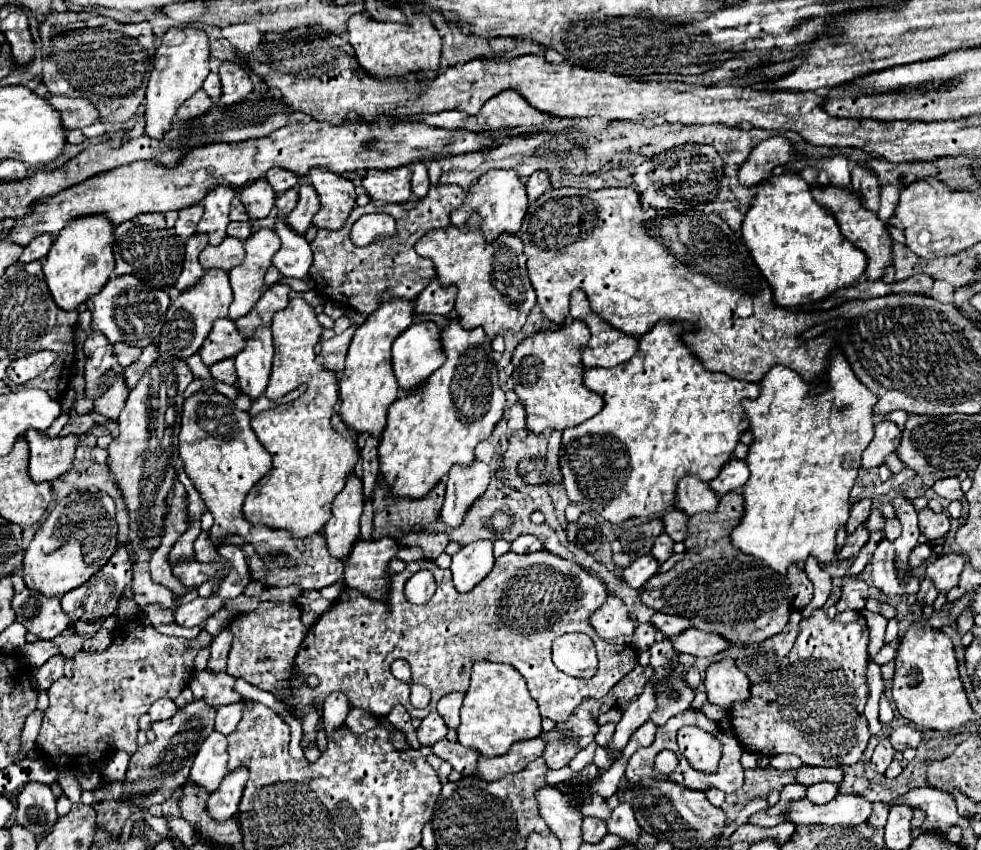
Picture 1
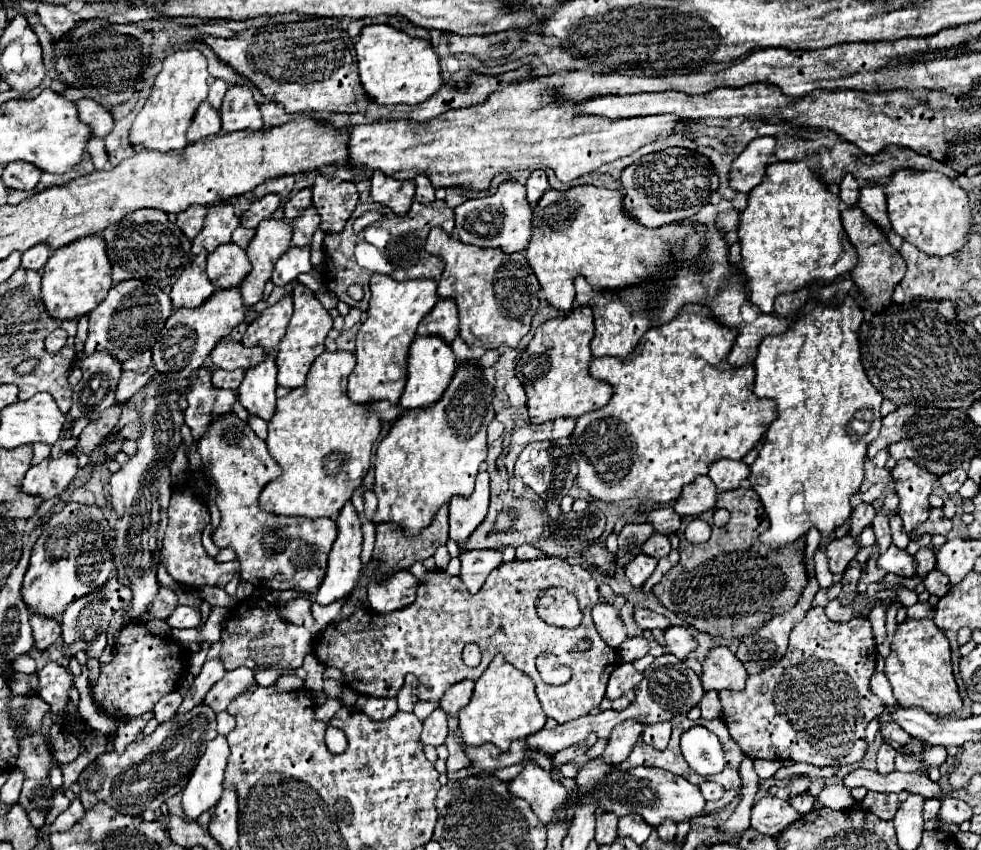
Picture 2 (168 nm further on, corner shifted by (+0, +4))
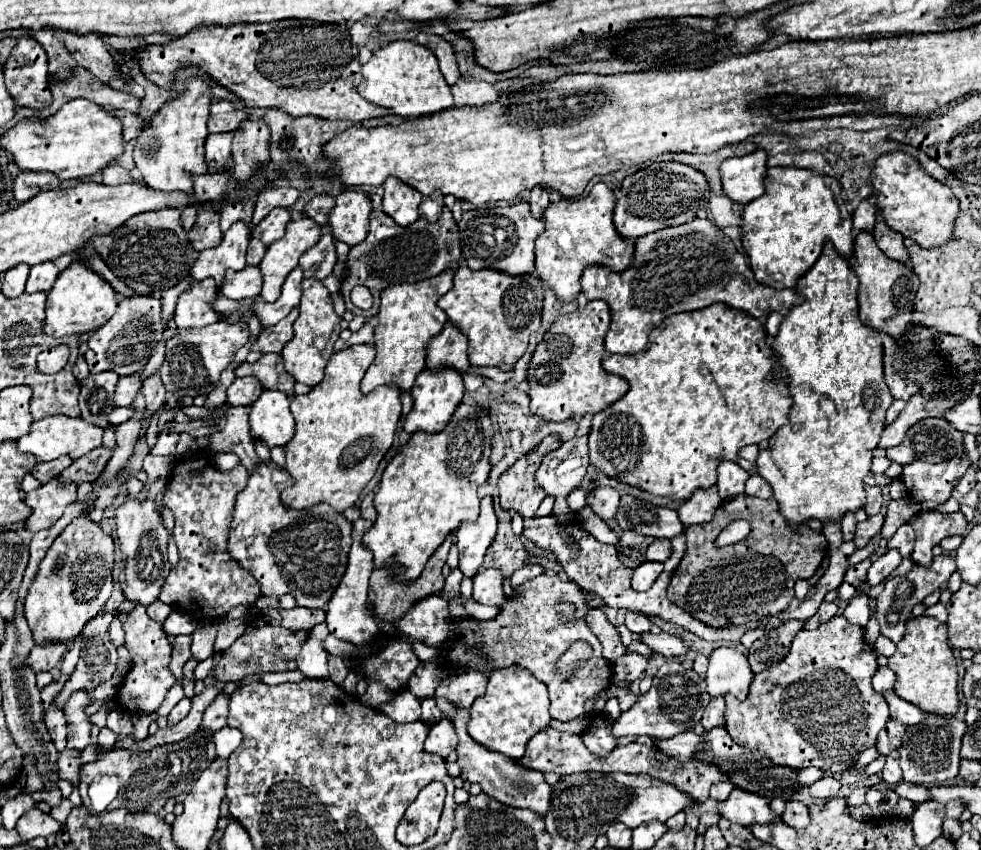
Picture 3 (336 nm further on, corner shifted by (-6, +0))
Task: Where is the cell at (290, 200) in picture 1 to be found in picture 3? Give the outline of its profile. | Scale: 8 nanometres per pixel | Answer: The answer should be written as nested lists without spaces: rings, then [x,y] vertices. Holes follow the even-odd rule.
[[[321,193],[321,195],[315,195],[303,209],[303,213],[307,217],[311,217],[315,223],[319,225],[325,225],[327,223],[327,213],[331,211],[333,207],[333,197],[327,195],[327,193]]]

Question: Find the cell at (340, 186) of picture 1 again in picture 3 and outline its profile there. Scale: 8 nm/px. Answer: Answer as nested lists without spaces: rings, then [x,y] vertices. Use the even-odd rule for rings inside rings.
[[[343,189],[335,197],[335,207],[329,211],[329,227],[335,241],[357,245],[367,237],[367,221],[371,213],[371,199],[363,191]]]

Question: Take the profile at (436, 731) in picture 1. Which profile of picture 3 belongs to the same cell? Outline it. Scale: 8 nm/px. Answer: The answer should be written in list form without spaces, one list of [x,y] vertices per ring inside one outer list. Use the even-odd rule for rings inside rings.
[[[441,719],[431,725],[429,737],[425,741],[425,751],[435,753],[439,757],[447,757],[457,747],[457,735],[451,719]]]

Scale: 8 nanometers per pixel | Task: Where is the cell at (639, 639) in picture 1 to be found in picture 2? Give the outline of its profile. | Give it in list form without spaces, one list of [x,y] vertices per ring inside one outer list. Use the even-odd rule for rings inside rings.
[[[631,637],[621,643],[619,651],[619,663],[635,663],[643,655],[649,653],[649,641],[645,637]]]

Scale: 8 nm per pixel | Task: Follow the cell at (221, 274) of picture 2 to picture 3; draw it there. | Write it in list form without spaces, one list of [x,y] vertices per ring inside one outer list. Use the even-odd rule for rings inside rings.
[[[247,265],[241,271],[227,271],[223,285],[221,285],[221,295],[229,299],[245,299],[245,297],[257,297],[261,291],[261,269]]]

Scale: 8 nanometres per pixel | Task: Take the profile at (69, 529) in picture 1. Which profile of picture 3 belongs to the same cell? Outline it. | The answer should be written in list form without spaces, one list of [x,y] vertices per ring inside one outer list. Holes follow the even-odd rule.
[[[87,515],[77,517],[61,531],[41,561],[37,577],[25,597],[25,619],[37,643],[75,639],[85,621],[103,611],[113,591],[113,557],[113,537],[105,535]]]

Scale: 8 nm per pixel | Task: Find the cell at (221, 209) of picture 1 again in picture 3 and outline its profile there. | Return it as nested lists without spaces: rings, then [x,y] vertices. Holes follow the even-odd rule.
[[[237,221],[225,233],[217,247],[205,249],[199,253],[197,261],[191,267],[193,279],[201,281],[205,277],[213,277],[217,287],[221,287],[223,275],[227,269],[243,269],[245,267],[245,251],[251,237],[251,229],[247,223]]]

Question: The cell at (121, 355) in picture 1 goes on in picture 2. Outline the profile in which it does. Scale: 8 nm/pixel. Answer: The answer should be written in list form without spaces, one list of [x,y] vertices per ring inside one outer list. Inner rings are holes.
[[[151,351],[135,355],[135,359],[129,359],[123,363],[123,369],[131,369],[137,373],[145,373],[149,367],[151,367]]]

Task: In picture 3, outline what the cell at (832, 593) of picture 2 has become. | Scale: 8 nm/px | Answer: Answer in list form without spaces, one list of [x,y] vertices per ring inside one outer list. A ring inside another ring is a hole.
[[[823,601],[821,607],[819,607],[819,611],[817,611],[817,613],[815,613],[807,623],[805,623],[805,627],[807,627],[807,629],[813,629],[813,627],[821,625],[823,621],[831,619],[833,615],[837,615],[837,611],[839,611],[837,603],[827,603],[827,601]]]

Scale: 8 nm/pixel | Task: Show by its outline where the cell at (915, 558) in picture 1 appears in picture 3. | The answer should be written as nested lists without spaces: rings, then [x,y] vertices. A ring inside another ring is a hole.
[[[889,549],[885,555],[881,555],[877,561],[873,561],[873,565],[869,567],[867,573],[867,583],[873,587],[879,581],[883,581],[885,577],[889,577],[889,573],[901,563],[901,555],[897,549]]]

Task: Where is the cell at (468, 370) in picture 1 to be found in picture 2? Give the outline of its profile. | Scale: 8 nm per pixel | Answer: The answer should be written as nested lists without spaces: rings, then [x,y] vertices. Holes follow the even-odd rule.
[[[471,363],[457,367],[451,385],[443,397],[425,409],[403,411],[403,417],[391,427],[389,435],[377,447],[375,461],[375,495],[379,499],[373,523],[393,523],[403,529],[407,535],[415,537],[423,527],[429,527],[435,511],[441,505],[447,505],[453,497],[467,497],[473,491],[475,477],[481,463],[487,459],[487,425],[493,421],[493,387],[483,379],[483,371]]]

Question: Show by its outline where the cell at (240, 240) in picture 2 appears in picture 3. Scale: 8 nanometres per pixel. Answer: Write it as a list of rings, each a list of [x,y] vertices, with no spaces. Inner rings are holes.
[[[249,239],[249,249],[247,249],[247,263],[249,265],[259,265],[265,255],[265,245],[259,239]]]

